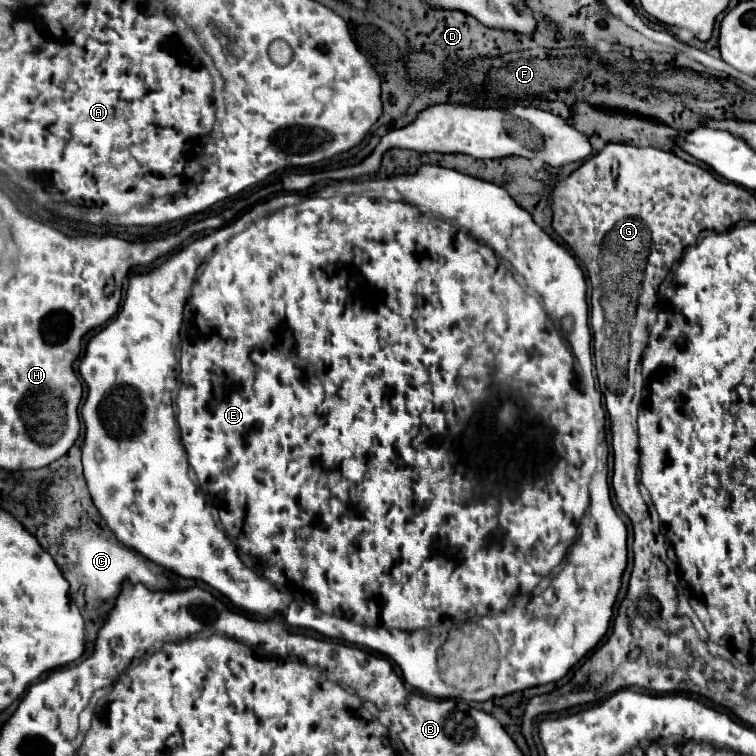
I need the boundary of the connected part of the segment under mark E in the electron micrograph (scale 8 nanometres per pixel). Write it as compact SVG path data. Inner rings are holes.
M422 166L422 168L416 170L416 174L408 174L408 176L396 176L396 178L385 179L373 178L373 181L368 179L353 182L350 180L328 182L324 188L320 188L318 192L313 194L295 192L279 193L270 199L256 203L250 210L247 209L242 215L236 218L234 223L231 222L224 225L202 238L202 240L196 240L196 242L192 242L190 246L186 246L184 250L176 252L170 260L166 260L166 262L164 262L162 266L158 266L156 270L146 272L146 274L136 274L136 276L130 278L130 284L128 284L128 290L126 290L126 300L124 300L122 310L118 312L116 320L112 320L104 330L100 330L100 334L96 334L96 336L88 342L86 354L84 354L84 358L80 360L80 366L78 366L80 376L82 376L84 382L88 384L88 398L86 398L84 406L82 406L82 418L84 418L84 424L86 424L86 436L84 436L84 448L82 448L84 478L86 478L88 490L90 490L90 494L92 494L92 500L94 500L94 504L96 504L100 516L104 518L104 522L108 524L108 528L116 534L116 538L118 538L122 544L126 544L128 548L134 548L134 550L142 552L142 556L146 556L146 558L152 560L154 564L164 566L164 568L176 572L178 576L194 578L194 580L206 582L208 586L212 586L214 590L218 590L220 594L228 598L235 607L242 608L242 610L246 610L246 612L250 612L250 614L258 614L258 616L264 616L264 618L284 616L284 620L288 620L288 626L292 626L292 628L316 630L316 632L320 632L320 634L326 636L326 638L346 640L346 642L350 642L350 644L356 644L356 646L374 650L374 652L378 652L378 654L384 654L384 656L390 658L396 666L400 666L404 680L406 680L412 688L422 690L424 694L428 694L428 696L432 696L432 698L442 698L440 694L442 694L442 692L448 692L448 686L454 686L454 688L452 688L452 698L462 698L462 700L470 700L470 702L486 702L486 700L496 698L496 696L506 696L506 694L520 692L520 690L526 690L526 688L532 688L532 686L542 686L542 684L556 682L556 680L560 680L562 676L566 676L566 674L570 672L570 668L572 668L574 664L578 664L578 662L604 638L604 634L608 632L612 614L614 614L612 608L614 608L614 602L616 602L616 598L618 598L618 592L620 592L620 586L622 586L622 574L624 574L626 562L628 562L628 556L626 556L626 554L628 554L628 552L626 552L628 530L626 530L624 520L616 514L616 510L614 510L614 506L612 506L610 486L608 486L608 468L606 468L606 458L608 458L608 454L606 454L604 440L600 440L600 448L598 448L598 468L596 468L597 457L594 452L596 452L596 444L599 443L599 434L601 433L601 435L605 437L603 430L604 410L601 404L602 395L596 388L596 380L592 371L594 366L590 342L592 342L592 336L590 336L590 328L588 328L586 278L584 278L584 274L582 274L578 262L574 260L574 256L572 256L566 248L562 248L556 240L552 240L552 238L534 222L532 216L530 216L524 208L520 208L520 206L510 198L510 194L508 194L502 186L496 186L496 184L492 184L492 182L484 182L484 180L480 180L480 178L472 178L472 176L460 174L460 172L456 172L456 170L442 168L442 166ZM444 220L450 220L450 222L458 224L458 226L462 226L462 228L468 230L468 232L460 230L458 226L454 226L454 224L450 224L450 222L444 222ZM202 265L204 267L204 272L198 272L198 268ZM188 302L192 302L192 306L194 306L194 310L196 310L196 326L198 326L202 338L196 340L192 346L182 346L179 358L180 394L178 394L178 400L176 400L176 404L178 404L178 424L180 427L178 428L176 418L174 418L172 392L174 392L174 394L178 392L178 380L176 380L176 376L178 376L176 348L178 348L178 342L180 342L180 328L182 328L182 318L185 320ZM486 376L514 376L514 378L518 378L518 380L516 380L518 384L526 384L526 376L542 376L542 378L544 378L544 380L542 380L542 382L544 382L544 392L542 392L542 398L540 398L540 402L538 402L540 406L536 408L536 414L532 414L532 408L524 408L524 414L522 414L522 406L518 408L518 446L516 446L516 444L506 446L506 442L502 440L502 436L488 436L488 390L490 390L490 384L486 384ZM190 466L194 468L194 472L196 472L196 476L198 476L198 482L200 482L200 488L204 490L204 494L212 498L212 502L214 502L214 506L216 506L216 510L218 510L218 514L220 514L220 522L222 522L222 526L224 526L226 532L216 524L216 520L212 518L210 508L206 506L206 500L204 500L202 490L200 490L200 488L192 482L192 478L188 476L188 468L190 468ZM226 534L240 546L240 550L242 550L244 554L248 554L248 556L256 562L256 566L262 570L262 574L264 574L270 582L264 580L264 576L260 576L260 574L254 572L252 568L246 568L246 566L242 564L242 560L240 560L240 556L238 556L236 544L234 544ZM566 554L568 554L566 566L552 578L550 586L540 594L540 596L542 596L542 602L540 602L540 600L536 602L536 600L532 598L532 600L528 602L528 606L524 606L524 614L522 614L522 620L524 620L522 624L524 624L524 628L518 628L518 606L512 606L512 608L508 608L508 606L512 604L514 598L532 592L532 590L540 584L540 580L542 580L546 574L550 574L550 570L556 568L556 566L564 560ZM274 584L276 584L276 586L288 586L298 598L302 596L302 598L310 600L316 608L314 608L310 602L304 602L304 606L300 606L300 612L302 612L302 614L300 614L300 612L296 610L298 606L292 606L292 600L294 600L294 598L292 598L290 594L284 594L284 592L280 592L278 588L274 588ZM498 608L508 608L508 610L496 614ZM318 614L338 616L338 620L342 618L342 622L344 622L346 626L342 624L342 628L340 628L340 626L332 628L332 624L330 624L328 620L324 620L322 616L318 616ZM474 616L488 616L488 618L492 620L492 634L494 634L494 636L492 636L486 628L482 628L480 624L476 624L476 622L466 622L466 624L454 628L454 630L450 632L450 636L448 636L448 628L440 626L442 622L446 622L446 620L442 620L442 618L452 618L452 622L458 622L458 620L468 620L468 618L474 618Z

